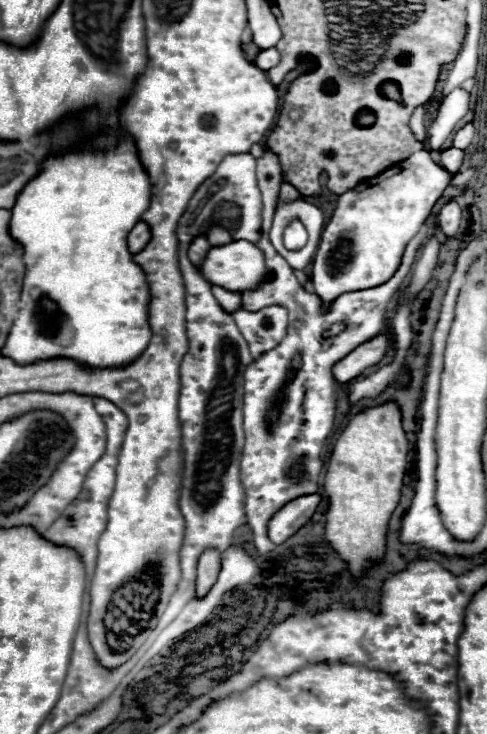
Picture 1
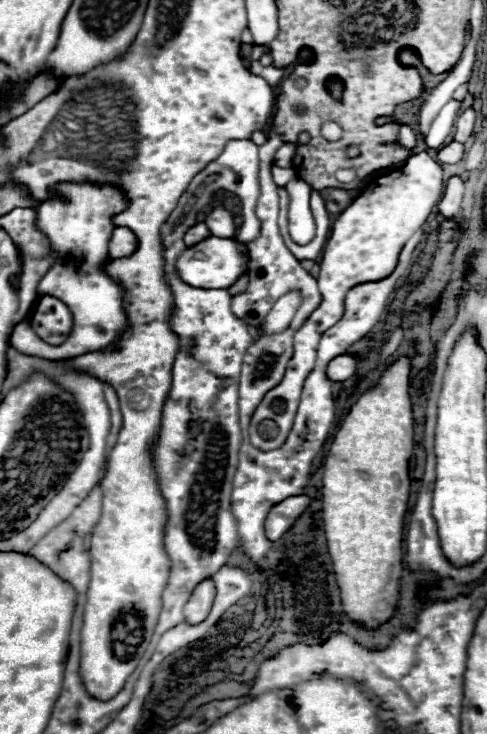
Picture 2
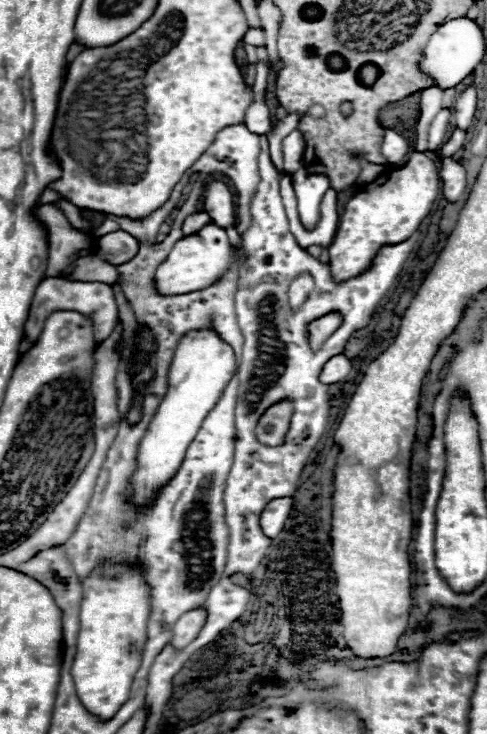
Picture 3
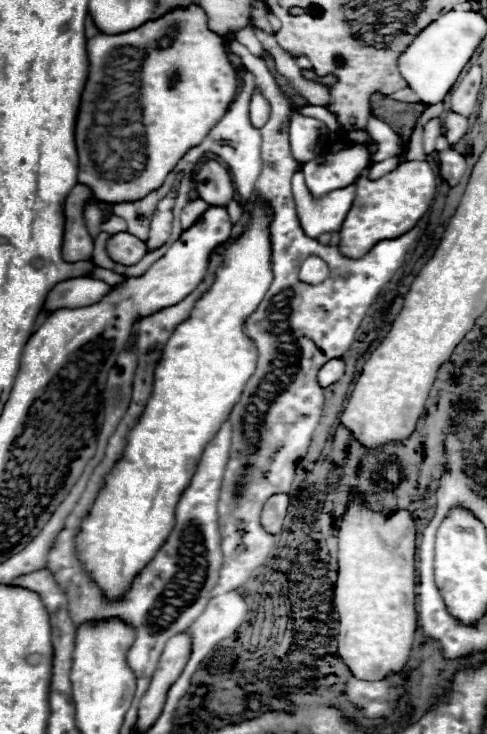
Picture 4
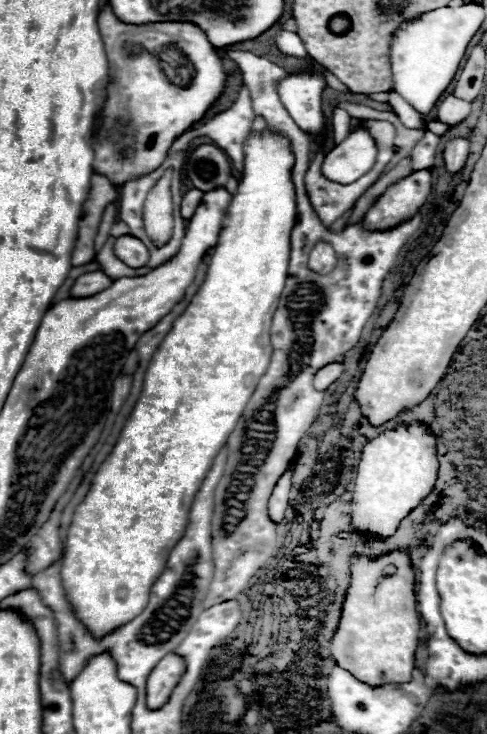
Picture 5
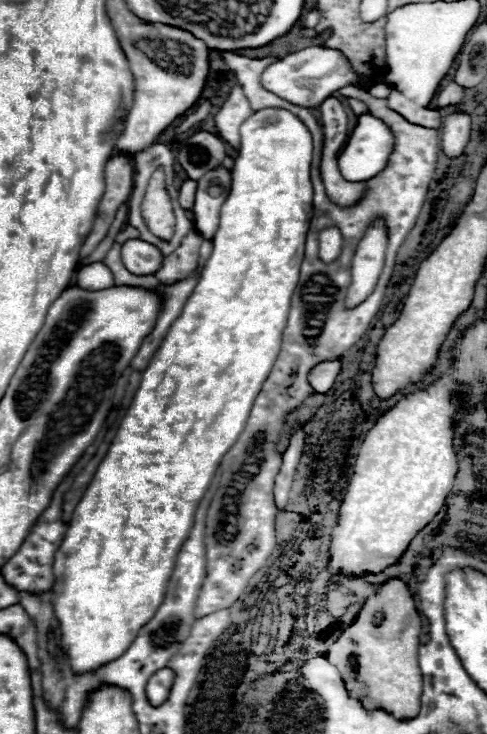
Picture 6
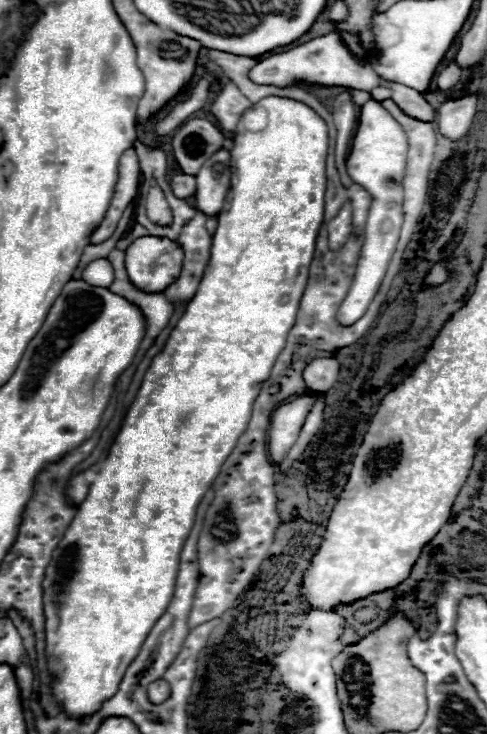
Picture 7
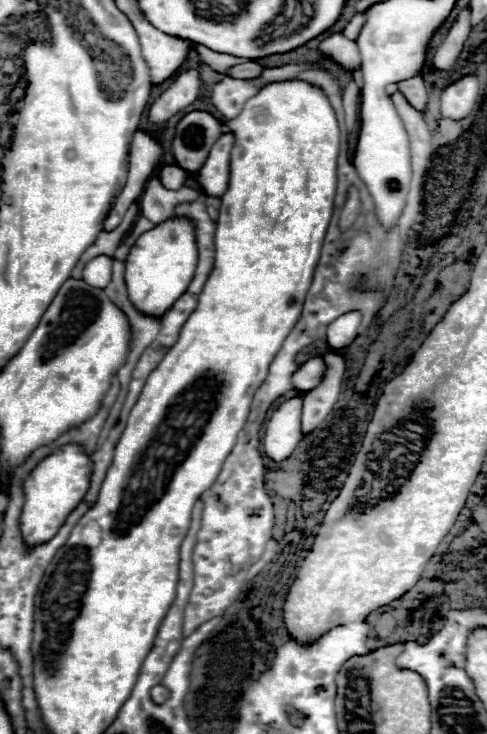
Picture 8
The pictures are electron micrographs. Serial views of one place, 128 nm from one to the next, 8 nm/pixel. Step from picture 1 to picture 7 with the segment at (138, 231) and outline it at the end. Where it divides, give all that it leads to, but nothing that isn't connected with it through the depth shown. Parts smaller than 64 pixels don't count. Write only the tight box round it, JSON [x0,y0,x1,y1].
[126,236,184,292]

